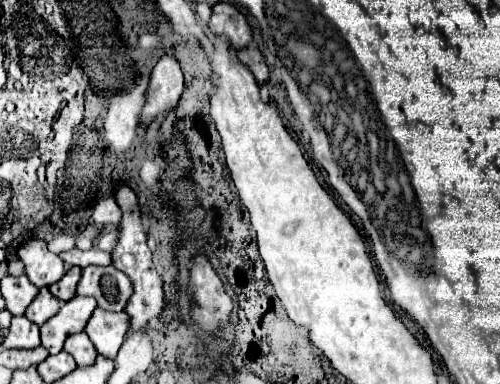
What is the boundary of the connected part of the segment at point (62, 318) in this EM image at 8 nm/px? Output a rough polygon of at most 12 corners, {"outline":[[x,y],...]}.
{"outline":[[74,296],[40,326],[42,346],[62,350],[70,334],[82,332],[96,308],[94,298]]}

